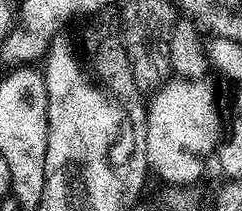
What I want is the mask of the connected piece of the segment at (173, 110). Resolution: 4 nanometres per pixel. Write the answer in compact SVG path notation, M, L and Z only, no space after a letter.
M173 77L168 81L162 82L160 86L152 92L153 100L148 100L147 110L145 113L145 126L143 128L143 134L145 134L145 141L143 137L143 159L148 164L148 170L158 175L163 182L169 183L168 185L193 185L197 178L201 175L201 170L205 167L205 158L212 156L216 152L219 144L223 139L223 131L221 135L221 111L217 108L217 95L213 92L213 87L209 83L204 83L206 80L201 77Z

